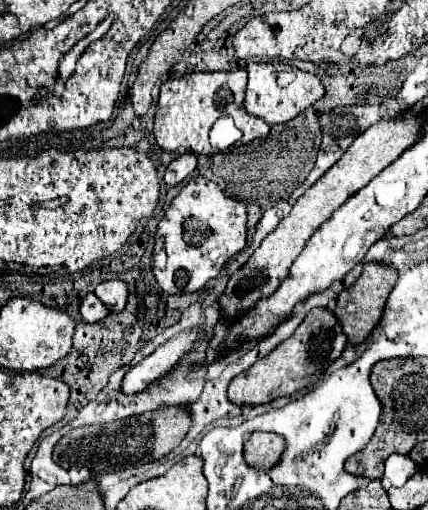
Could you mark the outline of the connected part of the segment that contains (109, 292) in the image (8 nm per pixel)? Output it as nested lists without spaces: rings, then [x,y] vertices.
[[[112,279],[112,281],[104,281],[96,287],[96,297],[112,311],[112,313],[120,313],[126,307],[128,301],[128,285],[124,281]]]

